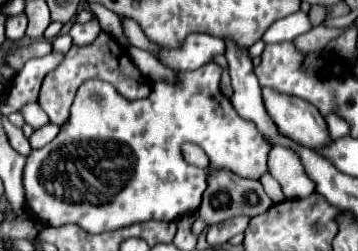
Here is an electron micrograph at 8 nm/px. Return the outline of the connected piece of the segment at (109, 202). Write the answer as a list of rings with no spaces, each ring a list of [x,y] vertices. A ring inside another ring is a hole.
[[[207,62],[205,66],[201,66],[199,70],[193,70],[193,72],[177,72],[177,82],[175,84],[169,84],[169,82],[153,82],[153,90],[149,94],[149,98],[143,98],[143,100],[135,100],[135,102],[129,102],[127,98],[123,98],[121,94],[117,94],[115,88],[109,86],[109,82],[101,82],[101,80],[89,80],[85,82],[83,86],[79,86],[77,94],[75,94],[75,100],[73,100],[73,106],[71,106],[71,116],[69,120],[61,126],[61,132],[57,134],[55,140],[51,140],[47,146],[39,148],[39,150],[31,150],[31,154],[27,156],[27,164],[25,164],[25,170],[23,170],[23,190],[25,190],[25,204],[27,208],[31,210],[31,216],[41,222],[41,224],[49,224],[49,226],[63,226],[63,224],[79,224],[83,230],[87,230],[89,234],[101,234],[101,232],[111,232],[111,230],[117,230],[117,228],[125,228],[125,226],[131,226],[131,224],[139,224],[139,222],[147,222],[147,220],[177,220],[179,216],[183,216],[185,212],[193,212],[199,208],[201,204],[201,196],[205,192],[205,186],[207,186],[207,176],[209,176],[209,170],[219,170],[219,168],[225,168],[225,170],[233,170],[233,174],[241,176],[241,178],[253,178],[253,180],[259,180],[263,174],[269,172],[267,168],[267,156],[269,156],[269,150],[273,148],[271,142],[253,126],[253,122],[249,120],[243,120],[235,110],[233,110],[233,104],[229,102],[229,98],[225,98],[219,90],[219,80],[221,80],[221,72],[223,68],[215,62]],[[183,142],[195,142],[199,144],[205,154],[209,156],[209,168],[195,168],[195,166],[189,166],[183,156],[181,156],[181,144]]]

